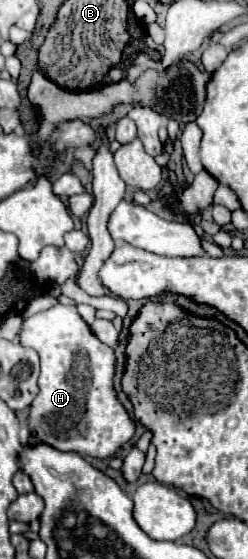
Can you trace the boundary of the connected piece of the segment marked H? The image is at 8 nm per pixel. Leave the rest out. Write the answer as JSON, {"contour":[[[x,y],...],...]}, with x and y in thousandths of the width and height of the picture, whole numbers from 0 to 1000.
{"contour":[[[226,544],[177,558],[113,565],[89,580],[81,615],[105,623],[137,623],[161,633],[161,655],[169,655],[153,676],[161,701],[121,726],[121,751],[113,751],[113,769],[137,769],[153,787],[234,805],[298,805],[315,812],[363,812],[379,819],[444,819],[532,787],[548,758],[508,741],[500,726],[476,719],[468,701],[452,694],[452,673],[468,655],[460,626],[411,615],[371,597],[355,580],[306,558],[306,547]]]}

